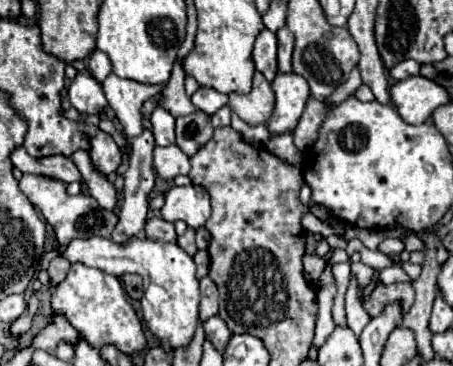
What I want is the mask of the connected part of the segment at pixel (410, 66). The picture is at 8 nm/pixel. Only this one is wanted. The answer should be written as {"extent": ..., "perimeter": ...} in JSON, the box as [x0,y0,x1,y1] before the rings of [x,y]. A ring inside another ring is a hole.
{"extent":[390,60,420,80],"perimeter":[[[404,60],[400,64],[396,64],[394,68],[390,68],[390,76],[394,80],[406,80],[410,76],[416,76],[420,72],[420,64],[416,60]]]}

